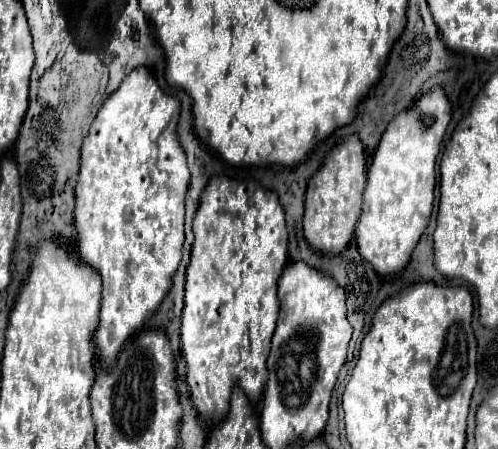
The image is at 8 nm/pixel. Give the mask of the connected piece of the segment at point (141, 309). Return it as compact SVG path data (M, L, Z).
M134 68L118 90L102 104L82 144L82 166L76 184L74 224L78 230L78 252L102 276L100 324L94 336L98 360L106 366L116 362L116 352L138 332L166 296L172 274L180 264L184 242L184 196L190 182L186 154L178 138L180 102L170 100L148 68Z

